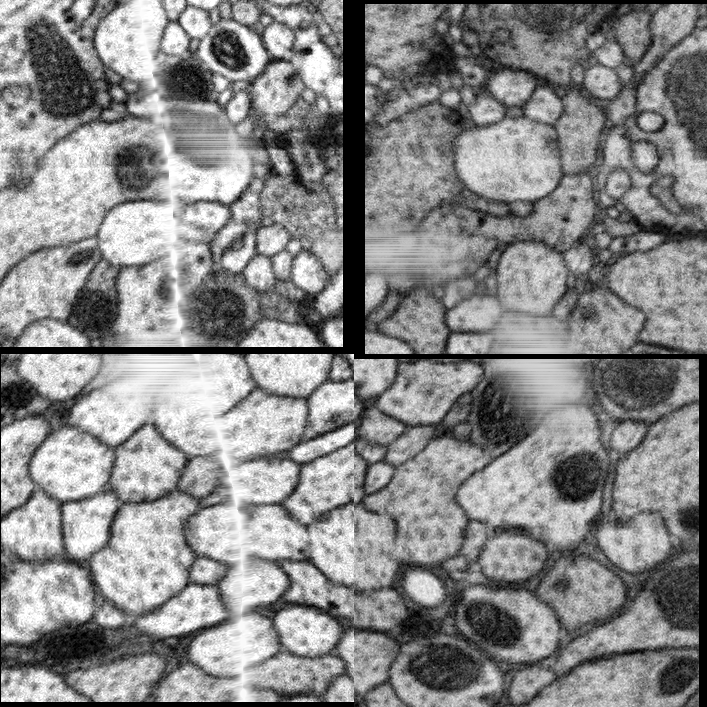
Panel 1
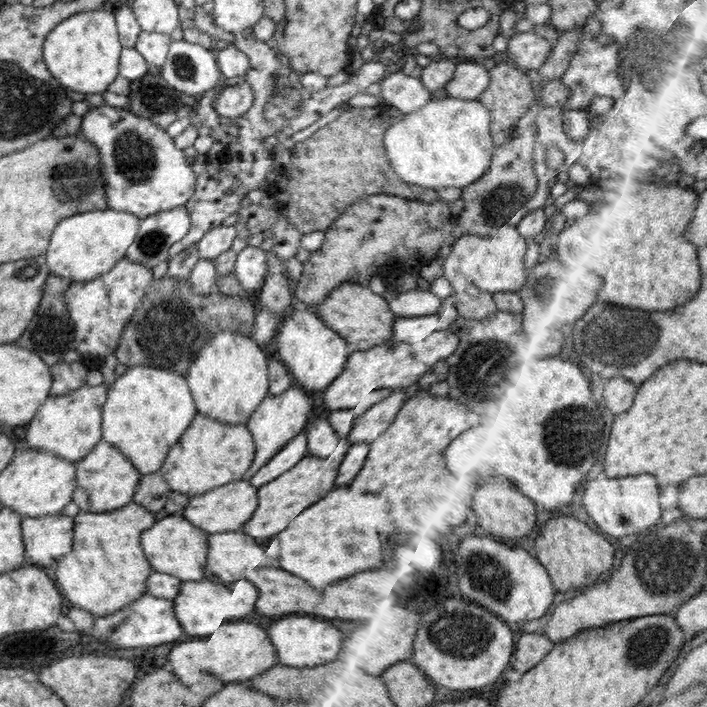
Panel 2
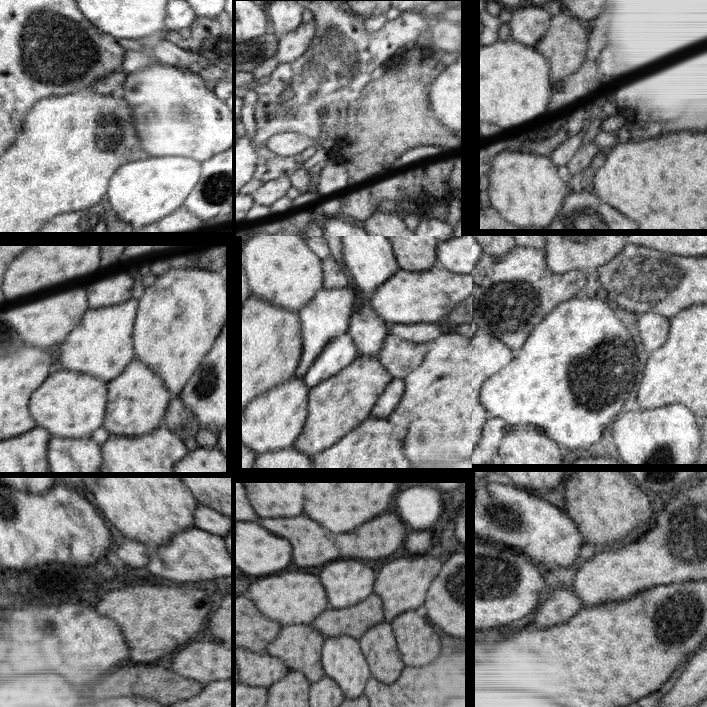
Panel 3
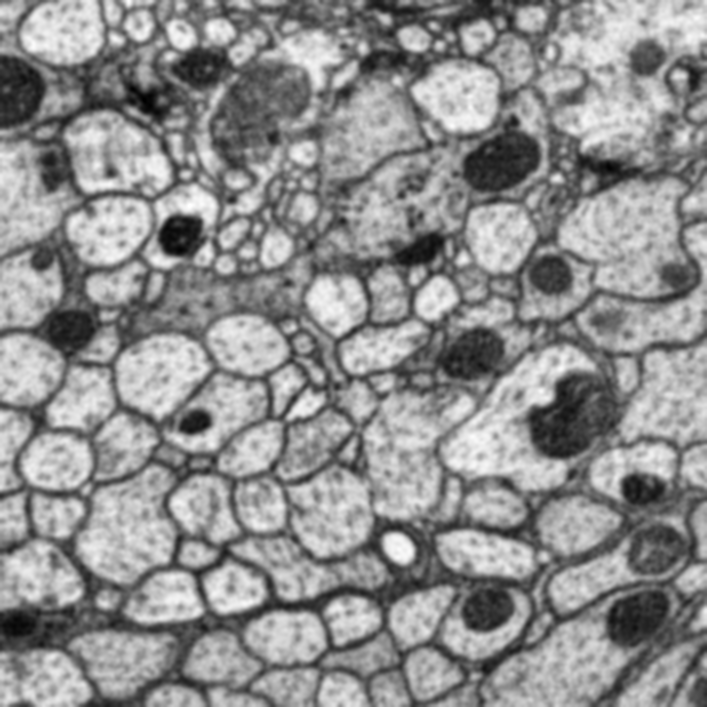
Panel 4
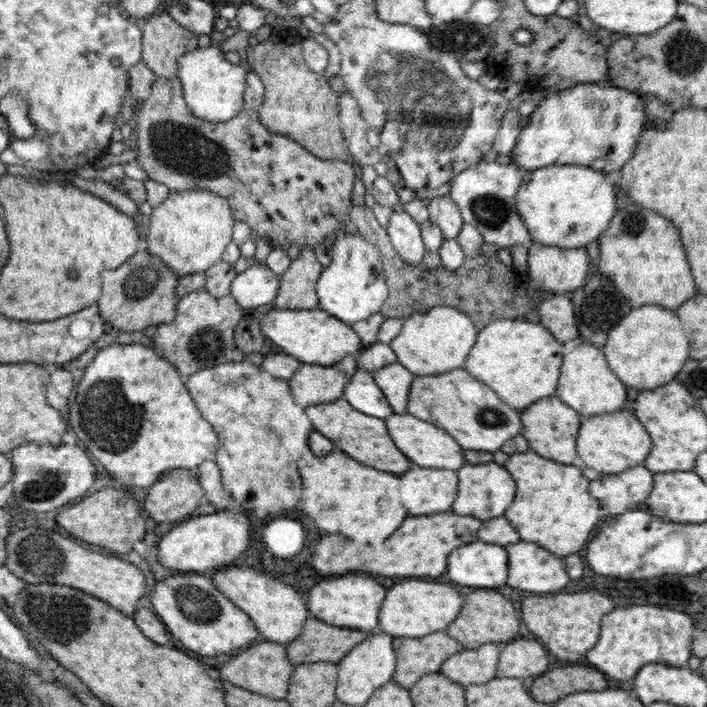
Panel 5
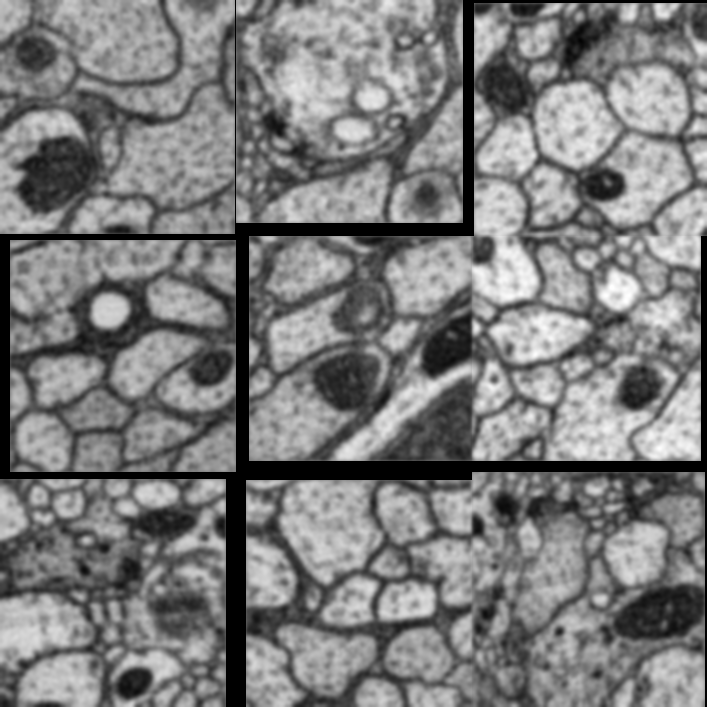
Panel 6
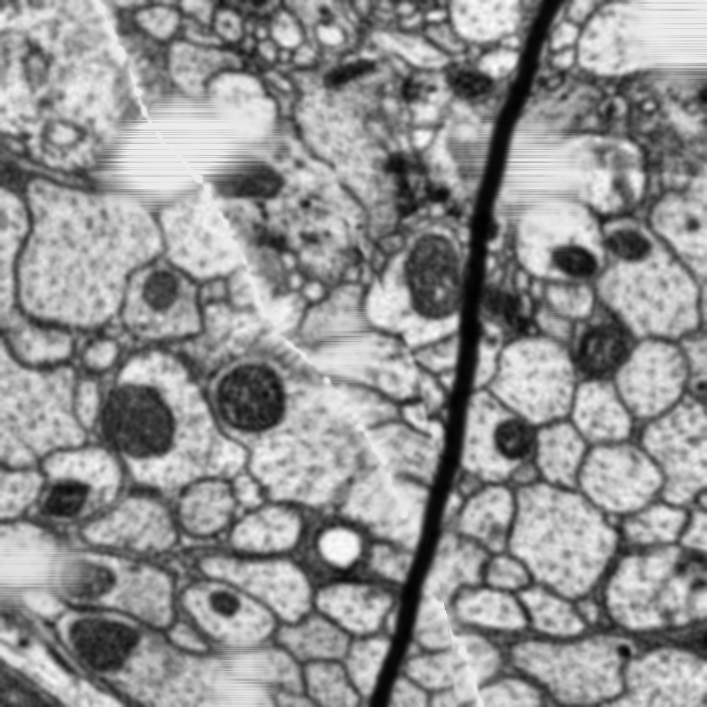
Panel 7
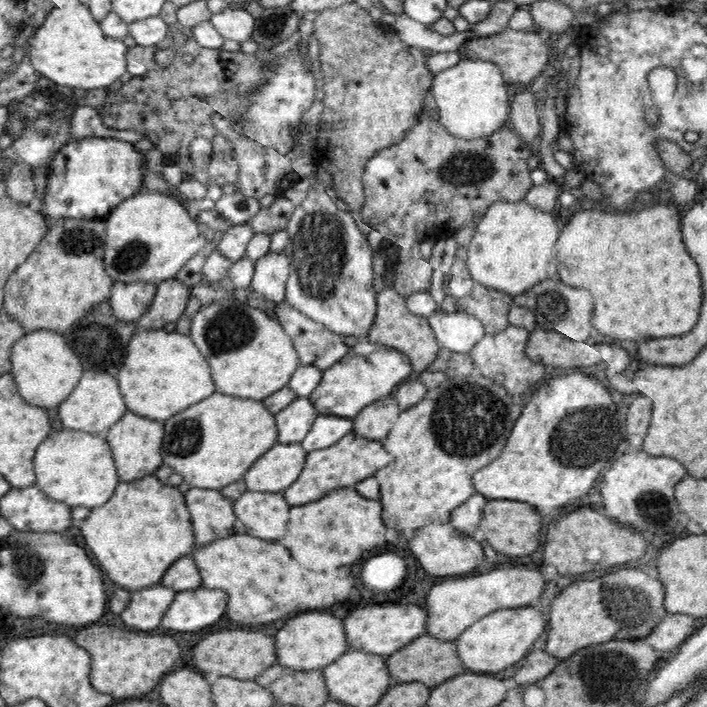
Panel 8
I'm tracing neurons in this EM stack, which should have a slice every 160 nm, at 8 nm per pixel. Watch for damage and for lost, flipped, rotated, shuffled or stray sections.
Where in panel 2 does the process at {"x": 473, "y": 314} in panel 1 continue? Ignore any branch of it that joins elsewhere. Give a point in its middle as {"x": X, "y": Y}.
{"x": 418, "y": 303}

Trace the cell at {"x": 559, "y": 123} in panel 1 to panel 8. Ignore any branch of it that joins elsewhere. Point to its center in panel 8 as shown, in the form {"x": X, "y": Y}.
{"x": 522, "y": 56}

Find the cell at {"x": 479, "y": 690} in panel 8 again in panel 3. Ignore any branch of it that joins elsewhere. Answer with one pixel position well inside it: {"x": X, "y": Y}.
{"x": 416, "y": 642}

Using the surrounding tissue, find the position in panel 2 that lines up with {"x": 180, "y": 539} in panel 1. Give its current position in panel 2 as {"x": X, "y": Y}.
{"x": 143, "y": 555}

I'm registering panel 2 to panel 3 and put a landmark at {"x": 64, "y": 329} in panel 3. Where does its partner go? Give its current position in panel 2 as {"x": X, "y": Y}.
{"x": 30, "y": 408}

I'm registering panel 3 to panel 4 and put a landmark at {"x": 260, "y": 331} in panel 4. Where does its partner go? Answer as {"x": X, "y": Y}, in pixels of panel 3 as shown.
{"x": 291, "y": 252}

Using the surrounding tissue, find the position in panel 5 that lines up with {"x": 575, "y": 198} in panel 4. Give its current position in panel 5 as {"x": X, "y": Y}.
{"x": 116, "y": 199}

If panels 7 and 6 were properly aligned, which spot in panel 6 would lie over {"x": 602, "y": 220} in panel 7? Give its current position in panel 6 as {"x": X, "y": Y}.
{"x": 26, "y": 675}

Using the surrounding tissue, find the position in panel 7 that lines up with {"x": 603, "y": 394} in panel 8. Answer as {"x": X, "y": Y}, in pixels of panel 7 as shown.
{"x": 126, "y": 374}

